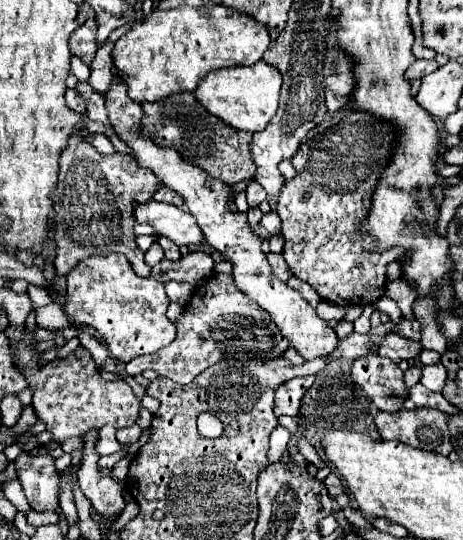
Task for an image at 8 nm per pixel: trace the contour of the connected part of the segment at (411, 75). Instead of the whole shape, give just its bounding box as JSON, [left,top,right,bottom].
[405,59,439,81]

